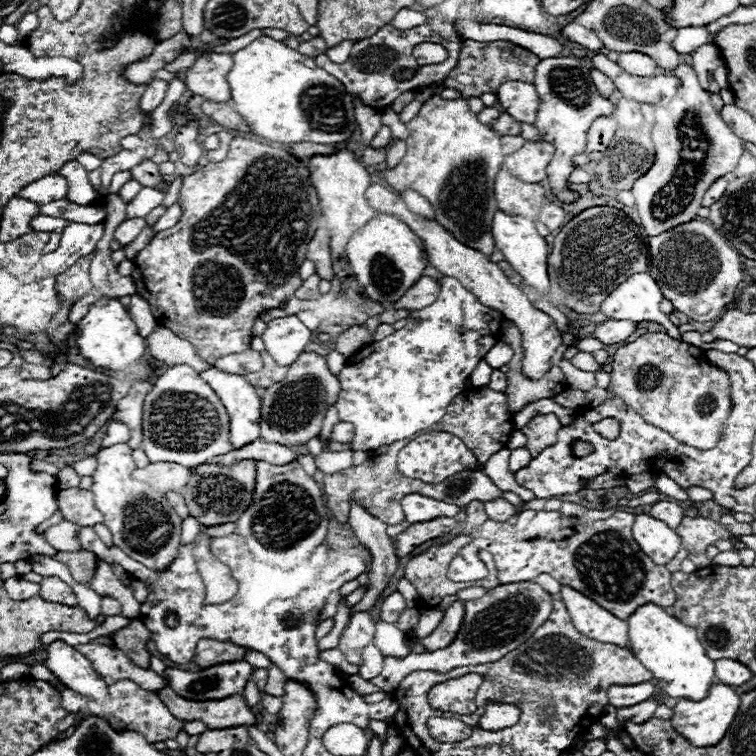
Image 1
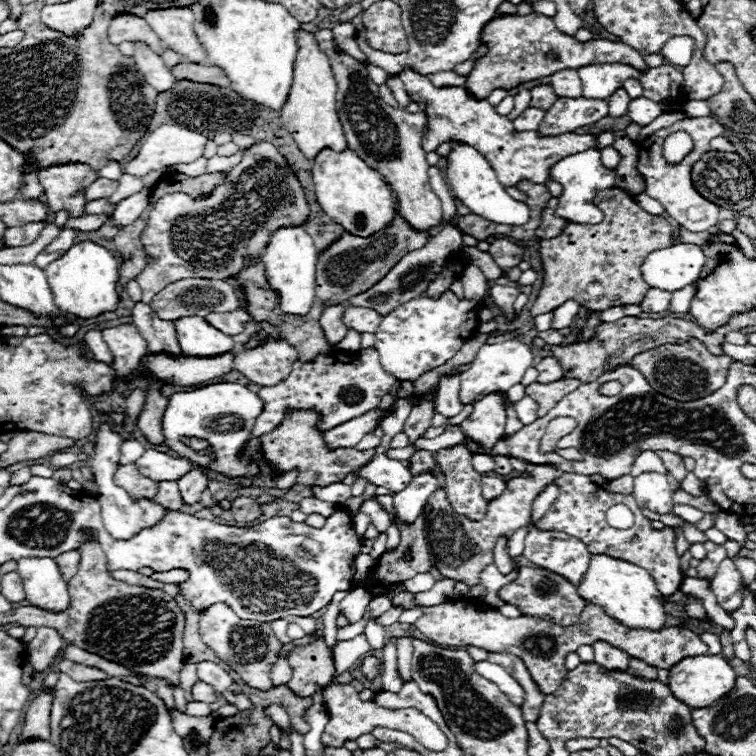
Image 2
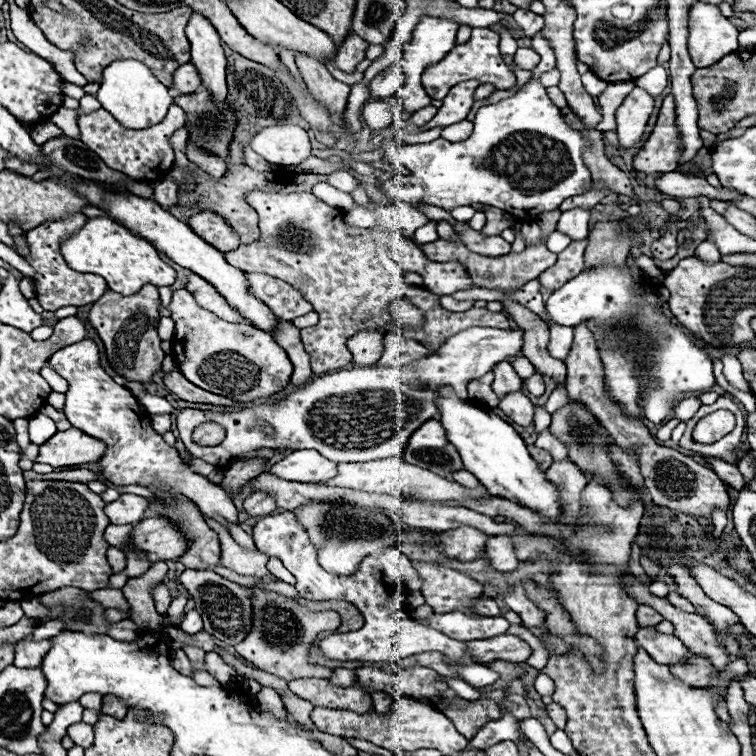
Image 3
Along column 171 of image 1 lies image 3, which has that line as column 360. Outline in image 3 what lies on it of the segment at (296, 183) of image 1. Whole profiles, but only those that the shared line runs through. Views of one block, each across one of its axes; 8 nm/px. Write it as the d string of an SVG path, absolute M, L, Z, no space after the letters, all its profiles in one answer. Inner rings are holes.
M250 192L248 200L254 208L272 208L272 216L262 220L260 240L242 244L224 256L242 272L262 272L292 284L314 306L319 323L301 329L300 335L306 352L310 352L310 362L316 376L346 368L352 362L352 354L346 350L346 340L366 328L384 328L386 318L380 316L396 298L424 298L428 312L434 312L428 316L428 320L434 320L434 324L428 324L428 336L418 336L418 342L434 350L440 348L440 344L444 344L450 336L472 326L510 330L504 312L488 312L486 308L470 308L466 312L442 310L436 300L438 296L434 296L432 302L430 292L404 282L400 266L382 246L374 242L370 228L344 226L344 212L320 202L310 192Z

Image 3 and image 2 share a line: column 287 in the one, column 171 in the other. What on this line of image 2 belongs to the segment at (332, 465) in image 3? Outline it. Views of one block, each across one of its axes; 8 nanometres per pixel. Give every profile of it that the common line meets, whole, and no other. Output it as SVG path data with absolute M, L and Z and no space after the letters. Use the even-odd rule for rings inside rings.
M146 450L138 460L136 466L144 476L152 476L152 480L178 480L186 472L190 472L192 462L188 458L174 458L168 454L162 454L158 450Z

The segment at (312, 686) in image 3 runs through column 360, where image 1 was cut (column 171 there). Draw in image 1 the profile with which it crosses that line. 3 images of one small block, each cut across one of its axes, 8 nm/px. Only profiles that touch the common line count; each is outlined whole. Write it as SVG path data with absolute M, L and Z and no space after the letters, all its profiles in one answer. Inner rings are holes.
M166 686L156 694L160 694L160 700L164 700L170 712L184 722L200 720L210 730L222 730L230 726L256 726L256 716L242 698L242 694L229 696L224 700L206 700L206 702L186 700L178 696L170 686Z

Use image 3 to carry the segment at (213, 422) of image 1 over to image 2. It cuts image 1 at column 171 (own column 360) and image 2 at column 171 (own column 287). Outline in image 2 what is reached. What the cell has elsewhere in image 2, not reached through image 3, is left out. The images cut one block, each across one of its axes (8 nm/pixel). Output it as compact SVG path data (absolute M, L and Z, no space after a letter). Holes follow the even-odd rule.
M232 382L210 384L192 392L176 392L168 398L168 406L162 418L162 434L170 450L174 450L178 456L190 456L190 460L194 460L194 464L198 466L210 468L212 472L222 474L226 478L254 478L260 474L260 466L238 452L250 442L250 432L260 412L262 412L262 400L246 386ZM180 436L206 438L216 450L216 460L192 452L188 446L180 442Z

